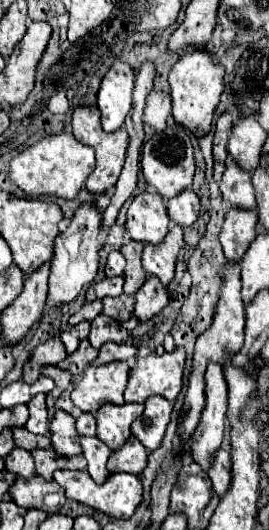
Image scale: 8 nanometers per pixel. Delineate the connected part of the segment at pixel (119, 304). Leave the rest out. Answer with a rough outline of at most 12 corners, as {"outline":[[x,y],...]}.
{"outline":[[125,293],[103,299],[103,315],[123,323],[133,315],[135,299]]}

